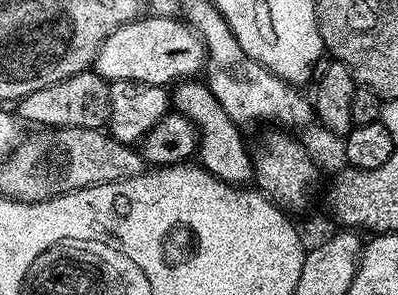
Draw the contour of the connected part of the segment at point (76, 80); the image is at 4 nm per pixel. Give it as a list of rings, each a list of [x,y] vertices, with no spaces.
[[[93,70],[78,72],[53,86],[33,90],[33,94],[18,101],[20,121],[45,128],[97,128],[102,129],[111,119],[111,84]]]

